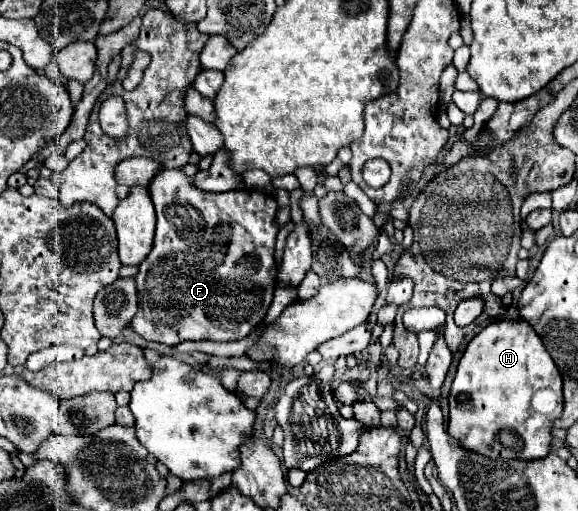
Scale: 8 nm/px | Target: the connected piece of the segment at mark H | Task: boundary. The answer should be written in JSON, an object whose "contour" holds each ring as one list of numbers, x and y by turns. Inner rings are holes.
{"contour":[[496,320,488,324,480,334,476,334,470,344,466,346,456,378,452,382,450,390,450,416,448,416,448,432,454,438,460,438,462,446,468,450,474,450,478,454,490,456,490,458,518,458,518,460,534,460,544,458,550,452,550,440,552,440,552,422,562,412,562,376,552,360,552,356,546,352,540,336,534,332,534,328,524,320],[550,388,560,398,558,406,552,414,538,414,532,410,532,396,536,390]]}

